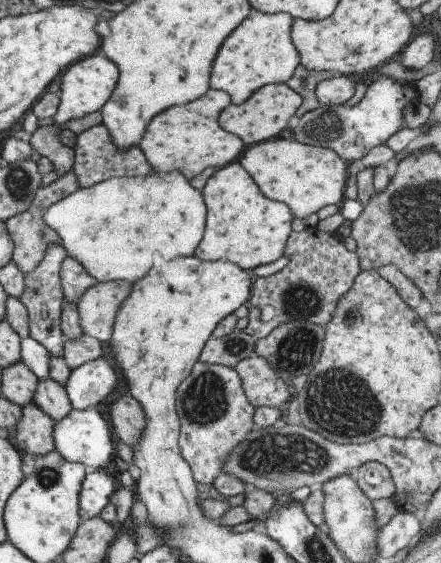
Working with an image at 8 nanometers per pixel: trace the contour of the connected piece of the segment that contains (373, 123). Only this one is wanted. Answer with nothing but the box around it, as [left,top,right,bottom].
[285,77,414,165]

